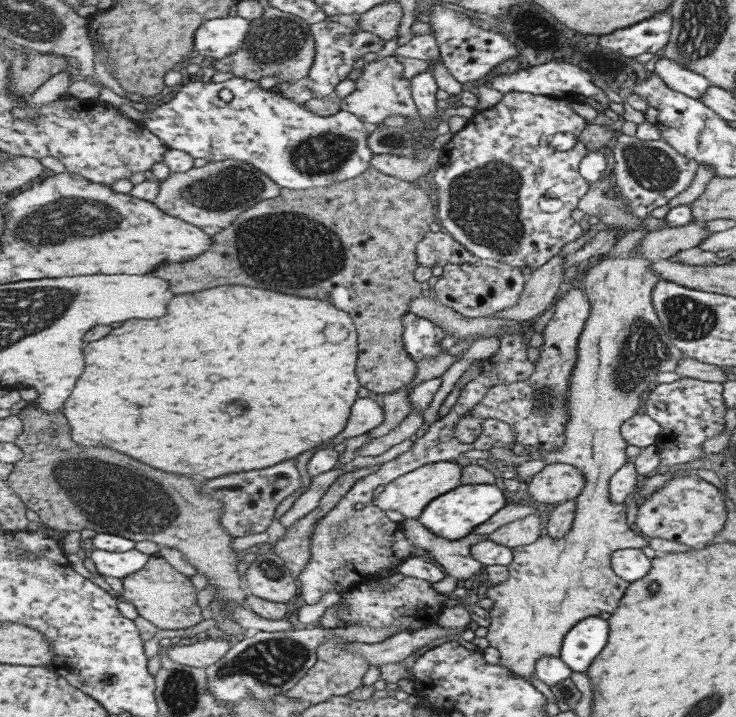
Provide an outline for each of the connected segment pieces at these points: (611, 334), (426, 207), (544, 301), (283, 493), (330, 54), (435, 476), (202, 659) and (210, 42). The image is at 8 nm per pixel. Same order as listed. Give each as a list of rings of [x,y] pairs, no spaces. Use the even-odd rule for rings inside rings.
[[[609,175],[590,183],[589,190],[582,196],[578,206],[582,213],[589,217],[594,216],[607,227],[621,229],[624,233],[605,254],[606,258],[579,275],[582,288],[589,297],[590,314],[582,328],[582,334],[579,335],[578,360],[570,374],[569,395],[566,398],[566,408],[569,409],[566,440],[556,450],[539,452],[549,462],[562,462],[581,469],[585,475],[586,486],[577,496],[577,510],[569,532],[561,539],[553,538],[549,534],[541,535],[534,544],[516,547],[515,560],[508,567],[510,577],[507,582],[497,587],[489,586],[486,594],[494,600],[494,607],[489,610],[490,625],[485,637],[490,646],[500,653],[499,663],[527,681],[531,680],[533,673],[536,674],[539,659],[544,656],[560,656],[562,640],[571,627],[591,616],[598,616],[601,612],[611,614],[618,607],[618,600],[625,593],[628,583],[614,573],[611,565],[613,553],[619,549],[641,549],[648,546],[648,538],[625,524],[625,505],[610,499],[610,476],[628,461],[624,453],[628,444],[620,435],[621,423],[642,412],[643,398],[658,383],[655,381],[657,372],[674,371],[677,361],[685,356],[663,335],[650,297],[652,288],[660,278],[650,270],[652,261],[642,258],[636,252],[640,245],[638,242],[651,230],[644,228],[643,219],[629,213],[627,203],[621,201],[614,182],[614,177]]]
[[[369,167],[362,175],[357,178],[343,181],[326,187],[315,187],[311,190],[305,189],[290,189],[284,188],[281,194],[274,199],[259,202],[249,211],[243,212],[239,218],[229,226],[222,226],[221,231],[217,232],[212,237],[214,243],[211,248],[204,252],[201,256],[193,260],[183,261],[182,263],[169,263],[165,268],[159,268],[157,272],[153,272],[159,278],[169,280],[171,290],[173,292],[199,292],[206,291],[210,288],[215,288],[223,285],[243,285],[253,286],[253,288],[263,288],[263,290],[273,290],[273,292],[283,292],[283,294],[295,294],[295,296],[311,296],[311,298],[319,298],[319,300],[329,300],[337,308],[344,309],[354,319],[354,323],[359,328],[358,342],[361,360],[359,361],[359,380],[362,386],[369,391],[388,395],[398,391],[403,386],[408,386],[413,382],[413,378],[417,376],[417,366],[415,360],[407,352],[404,340],[404,326],[406,314],[410,312],[410,304],[414,298],[422,296],[423,286],[421,282],[415,281],[415,270],[419,268],[417,256],[417,245],[425,238],[425,235],[431,230],[431,224],[435,222],[437,214],[435,206],[431,202],[432,198],[429,195],[429,190],[423,184],[415,184],[411,181],[400,179],[397,175],[388,175],[381,172],[375,167]]]
[[[559,253],[549,263],[533,270],[515,306],[507,310],[500,310],[491,316],[531,323],[545,310],[553,307],[559,293],[563,290],[564,270],[564,255]]]
[[[295,459],[275,464],[266,469],[238,472],[221,476],[221,478],[208,479],[206,483],[203,483],[202,492],[224,502],[222,526],[236,537],[265,532],[271,526],[273,518],[276,518],[279,505],[299,488],[301,488],[301,474],[297,473],[297,460]]]
[[[361,14],[328,16],[323,22],[310,25],[310,30],[315,37],[315,64],[303,83],[312,91],[313,98],[330,96],[335,86],[353,72],[353,64],[359,56],[364,57],[369,52],[378,53],[387,41],[361,27]]]
[[[443,461],[426,464],[413,472],[400,476],[393,482],[389,482],[384,490],[374,498],[374,504],[377,504],[381,510],[395,510],[405,519],[416,518],[419,521],[422,512],[426,510],[431,501],[462,485],[463,467],[465,467],[463,461]]]
[[[205,638],[199,640],[197,643],[192,645],[180,645],[165,649],[165,654],[169,655],[174,661],[184,665],[191,665],[194,667],[206,668],[215,664],[218,660],[221,660],[225,654],[227,654],[232,649],[233,643],[227,640]]]
[[[238,14],[212,18],[198,28],[194,48],[198,50],[200,60],[222,59],[241,50],[250,30],[250,20]]]

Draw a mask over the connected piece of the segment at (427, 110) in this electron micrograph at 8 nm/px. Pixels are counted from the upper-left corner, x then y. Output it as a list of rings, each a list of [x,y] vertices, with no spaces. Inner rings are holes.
[[[434,60],[429,62],[429,69],[425,70],[425,73],[421,73],[418,76],[413,77],[412,82],[412,96],[415,103],[418,106],[420,114],[430,119],[438,114],[439,108],[437,108],[439,85],[435,81],[435,66],[437,63]]]

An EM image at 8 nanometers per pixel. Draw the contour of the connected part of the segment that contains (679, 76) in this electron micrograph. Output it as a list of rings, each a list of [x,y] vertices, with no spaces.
[[[668,58],[657,59],[653,67],[653,74],[657,75],[667,88],[691,99],[698,100],[705,94],[705,89],[709,88],[710,83],[703,76],[687,68],[681,68],[679,64]]]

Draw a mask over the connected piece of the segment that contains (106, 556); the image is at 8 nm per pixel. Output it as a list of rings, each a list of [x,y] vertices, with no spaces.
[[[131,548],[127,552],[108,552],[95,549],[91,556],[102,577],[113,577],[120,580],[139,572],[151,560],[151,555],[141,553],[141,550],[136,548]]]

